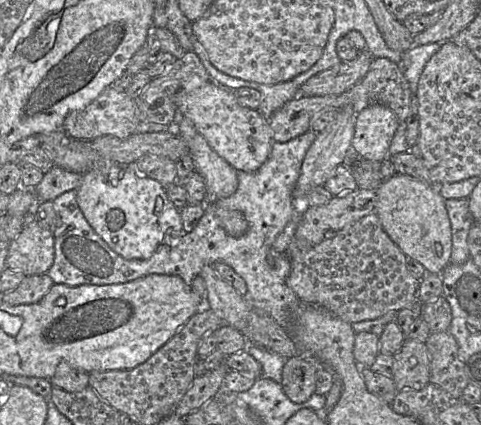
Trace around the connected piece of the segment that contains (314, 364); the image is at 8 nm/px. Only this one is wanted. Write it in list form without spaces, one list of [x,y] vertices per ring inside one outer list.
[[[298,355],[283,366],[281,386],[294,403],[304,403],[315,393],[318,362],[314,356]]]

